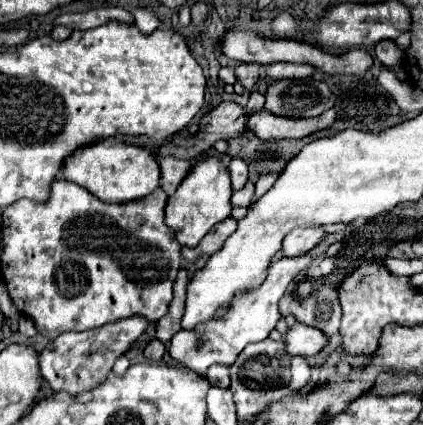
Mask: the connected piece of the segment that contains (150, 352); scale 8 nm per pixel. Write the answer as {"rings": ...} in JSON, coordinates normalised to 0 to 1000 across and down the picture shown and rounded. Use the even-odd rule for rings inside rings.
{"rings":[[[355,800],[350,814],[340,819],[340,838],[345,838],[350,847],[374,852],[374,847],[383,842],[383,833],[388,833],[388,809],[383,809],[378,800]]]}

